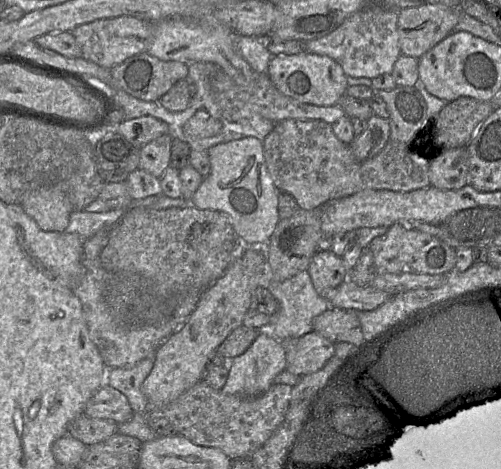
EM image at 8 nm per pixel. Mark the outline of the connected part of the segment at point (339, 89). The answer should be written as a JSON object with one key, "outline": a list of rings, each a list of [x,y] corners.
{"outline":[[[307,51],[297,55],[273,57],[267,74],[282,94],[315,106],[338,104],[346,95],[348,88],[348,76],[337,61],[328,56]]]}

